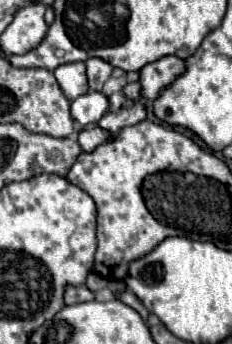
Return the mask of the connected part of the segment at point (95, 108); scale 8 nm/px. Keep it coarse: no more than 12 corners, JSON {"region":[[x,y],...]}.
{"region":[[89,91],[71,103],[81,125],[97,123],[107,109],[107,95]]}

